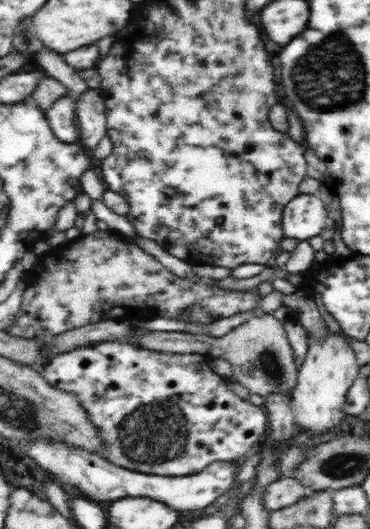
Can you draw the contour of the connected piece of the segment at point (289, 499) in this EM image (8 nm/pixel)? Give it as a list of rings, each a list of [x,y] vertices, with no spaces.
[[[281,476],[279,480],[272,482],[264,492],[265,507],[275,510],[289,507],[299,502],[305,494],[304,486],[293,476]]]

